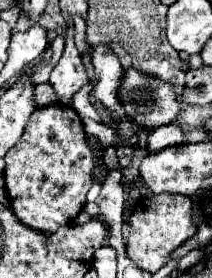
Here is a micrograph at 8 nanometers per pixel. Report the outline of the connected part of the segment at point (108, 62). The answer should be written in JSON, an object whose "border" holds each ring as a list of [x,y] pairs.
{"border":[[[96,45],[92,49],[92,65],[98,75],[98,83],[92,89],[92,97],[96,101],[100,101],[106,109],[114,111],[116,117],[124,119],[126,117],[124,107],[116,97],[118,87],[120,87],[120,79],[122,79],[122,65],[120,65],[118,57],[108,47]]]}

